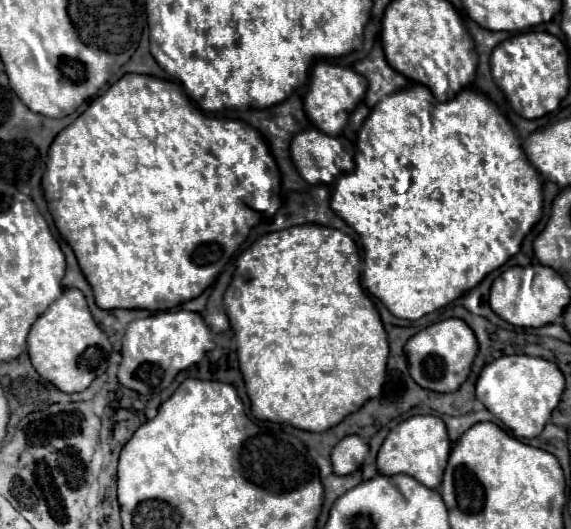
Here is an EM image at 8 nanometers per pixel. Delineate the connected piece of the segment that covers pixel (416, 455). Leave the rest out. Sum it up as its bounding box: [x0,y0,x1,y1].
[377,416,451,488]

